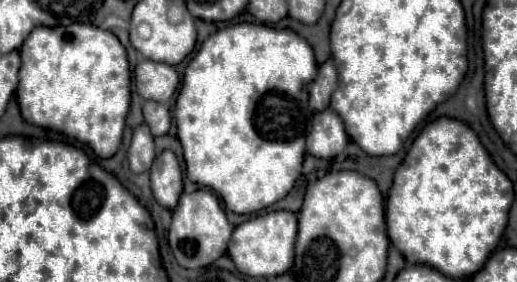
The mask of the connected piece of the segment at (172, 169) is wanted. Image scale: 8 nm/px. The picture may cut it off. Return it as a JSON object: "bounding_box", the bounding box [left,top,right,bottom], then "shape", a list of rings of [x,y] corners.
{"bounding_box":[151,150,183,210],"shape":[[[171,150],[161,152],[151,166],[151,190],[155,200],[173,210],[177,206],[179,194],[183,192],[183,174],[177,156]]]}

